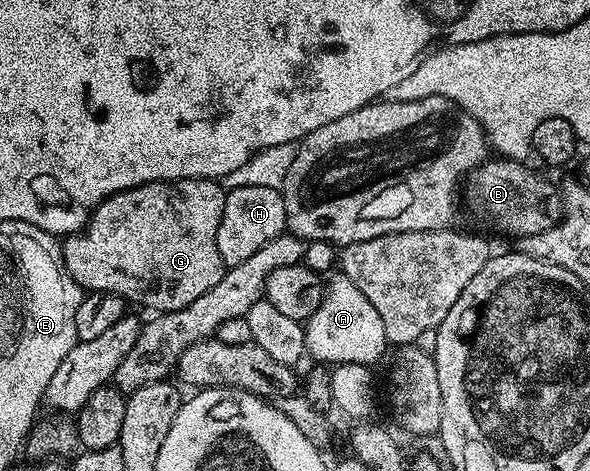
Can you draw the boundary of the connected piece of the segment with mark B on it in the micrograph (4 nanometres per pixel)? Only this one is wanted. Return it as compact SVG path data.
M487 158L470 173L464 184L464 200L490 228L506 232L515 238L544 234L552 226L562 223L562 194L559 185L553 184L521 160Z

